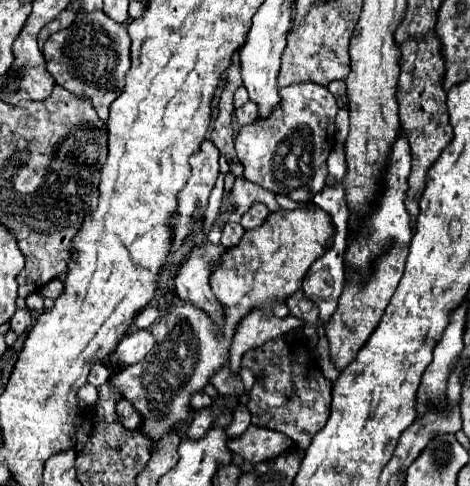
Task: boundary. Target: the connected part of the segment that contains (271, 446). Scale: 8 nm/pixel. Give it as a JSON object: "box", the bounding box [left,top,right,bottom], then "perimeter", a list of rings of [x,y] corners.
{"box":[228,424,294,464],"perimeter":[[[254,424],[242,436],[228,442],[232,452],[240,454],[246,462],[252,462],[252,464],[276,458],[288,448],[292,448],[292,445],[294,447],[294,442],[286,434],[280,434],[276,430],[268,430],[262,426],[254,426]]]}

